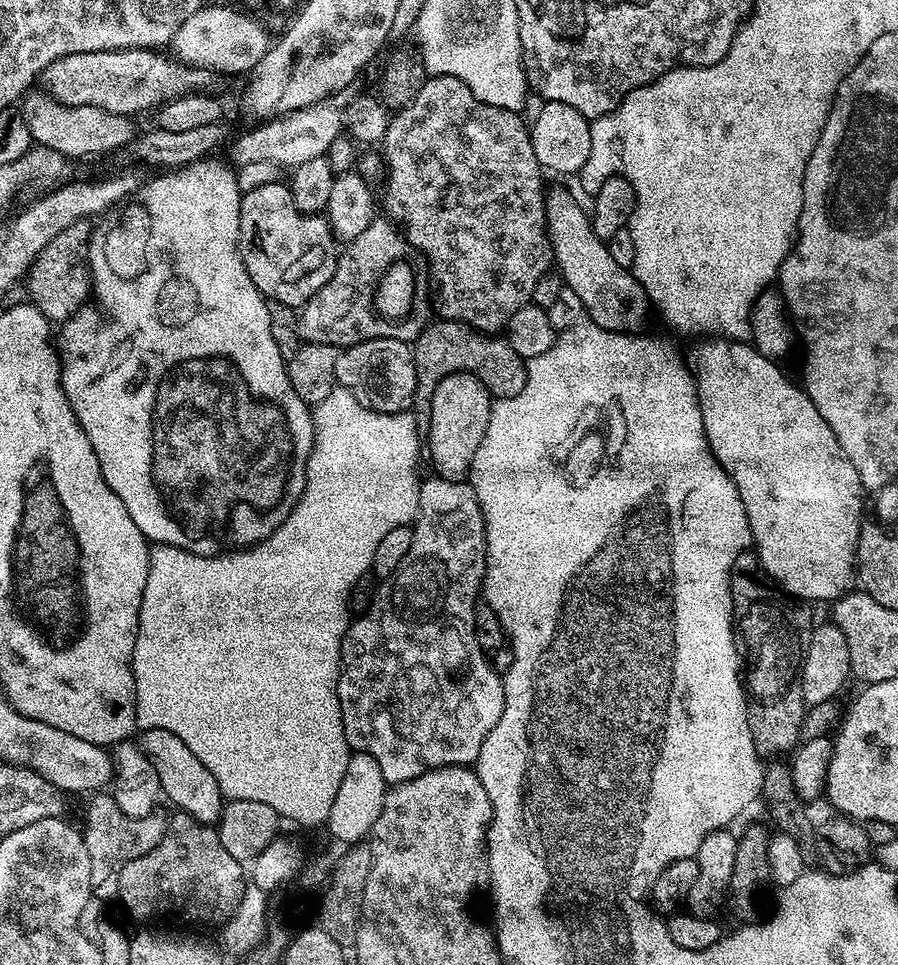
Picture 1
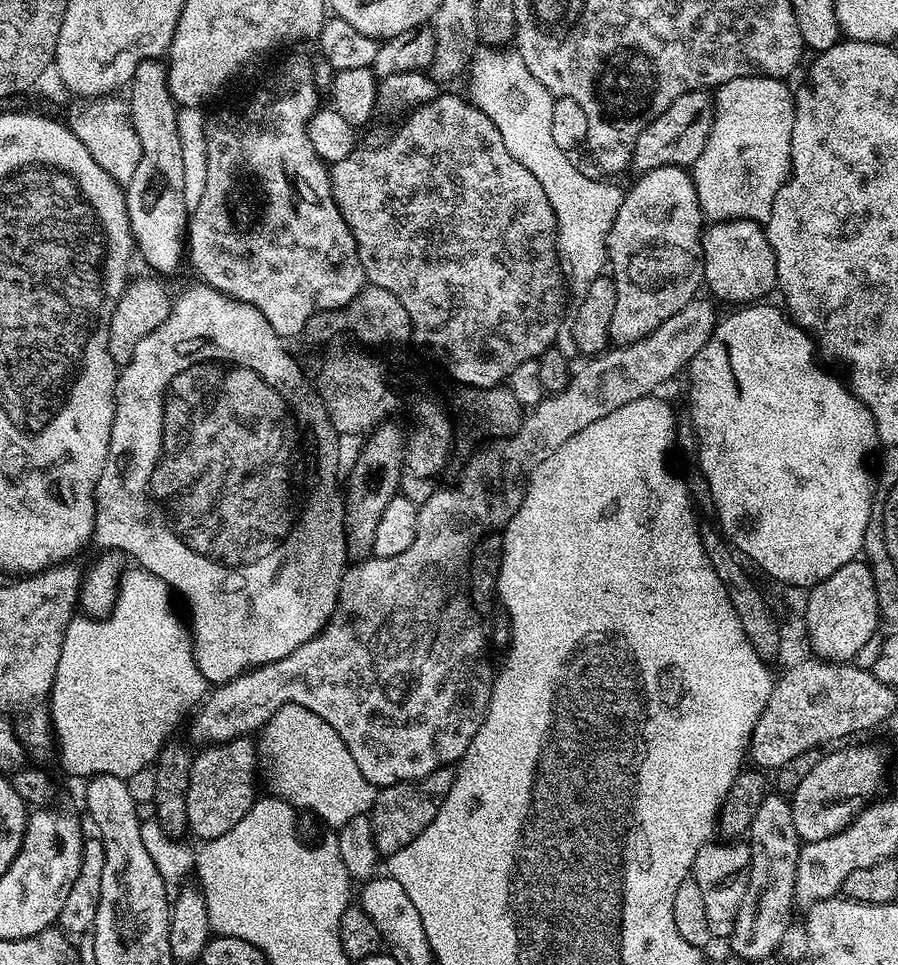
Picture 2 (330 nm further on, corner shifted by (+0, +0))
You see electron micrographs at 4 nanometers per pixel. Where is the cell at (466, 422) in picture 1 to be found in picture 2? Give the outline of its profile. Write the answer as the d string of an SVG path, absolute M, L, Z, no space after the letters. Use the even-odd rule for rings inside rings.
M667 164L661 168L655 168L649 172L643 173L639 177L640 180L632 189L624 192L624 200L618 206L618 214L614 218L614 222L610 226L610 234L608 235L608 259L610 261L610 277L617 286L617 302L615 303L614 316L611 329L611 343L619 346L621 344L633 344L642 338L646 338L654 330L658 330L658 326L662 326L662 322L666 322L666 318L674 318L674 314L678 314L682 310L682 306L686 306L692 300L697 299L699 288L704 284L704 261L702 259L702 233L706 227L704 219L704 211L698 202L698 190L692 181L692 173L687 167L677 166L675 164Z

